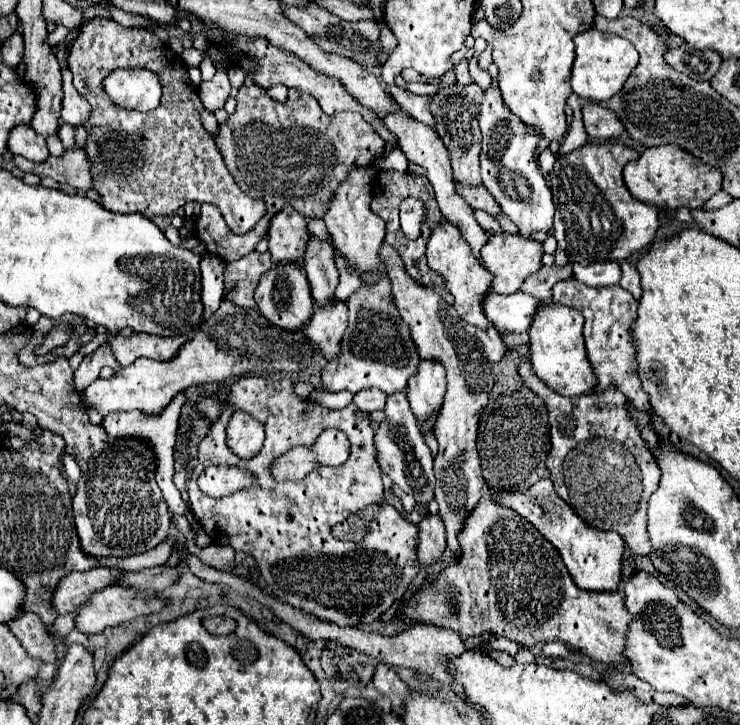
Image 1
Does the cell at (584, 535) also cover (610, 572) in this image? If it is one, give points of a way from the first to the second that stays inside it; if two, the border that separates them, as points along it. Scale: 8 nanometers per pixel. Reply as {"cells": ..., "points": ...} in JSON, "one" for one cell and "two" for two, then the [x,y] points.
{"cells":"one","points":[[608,557]]}

